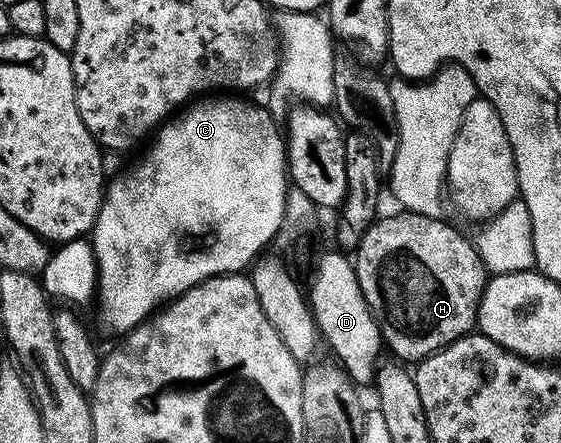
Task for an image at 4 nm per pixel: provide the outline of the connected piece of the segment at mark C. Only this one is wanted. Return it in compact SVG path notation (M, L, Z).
M211 95L206 99L188 104L182 111L158 126L154 134L155 142L147 149L147 154L126 171L120 172L106 186L103 205L99 208L99 217L93 230L93 248L97 258L97 301L103 304L103 321L119 335L126 335L136 325L147 320L164 303L181 296L193 286L210 277L221 277L224 273L237 273L246 270L264 252L263 249L274 237L280 236L283 227L283 216L287 210L289 192L289 173L285 137L275 126L275 121L259 105L250 105L247 101L238 101L235 95Z

